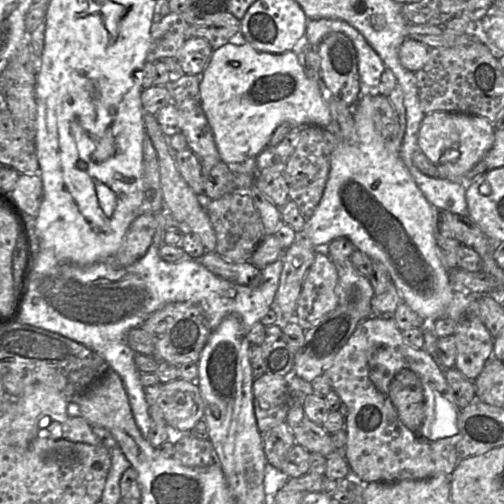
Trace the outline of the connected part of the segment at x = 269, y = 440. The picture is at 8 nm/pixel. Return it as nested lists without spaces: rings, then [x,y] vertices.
[[[286,421],[262,433],[266,459],[276,469],[281,468],[288,452],[296,443]]]

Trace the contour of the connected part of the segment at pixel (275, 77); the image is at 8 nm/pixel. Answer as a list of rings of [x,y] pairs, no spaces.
[[[227,43],[213,51],[200,77],[199,99],[225,164],[256,157],[269,146],[272,134],[284,122],[300,128],[327,128],[332,122],[322,81],[307,77],[302,58],[294,51],[272,54],[258,51],[248,43]]]

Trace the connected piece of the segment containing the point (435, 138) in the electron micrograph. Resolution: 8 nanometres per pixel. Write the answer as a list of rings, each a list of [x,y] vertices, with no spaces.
[[[434,111],[426,114],[418,148],[437,167],[440,178],[461,180],[492,148],[496,128],[487,118],[461,112]]]

